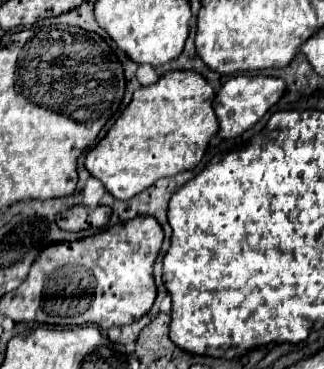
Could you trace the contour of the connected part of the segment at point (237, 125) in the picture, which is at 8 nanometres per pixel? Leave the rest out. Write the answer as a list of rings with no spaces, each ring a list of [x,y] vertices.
[[[237,75],[231,77],[213,101],[215,115],[219,119],[219,137],[233,139],[251,129],[283,95],[287,93],[287,83],[277,77],[265,75]]]

